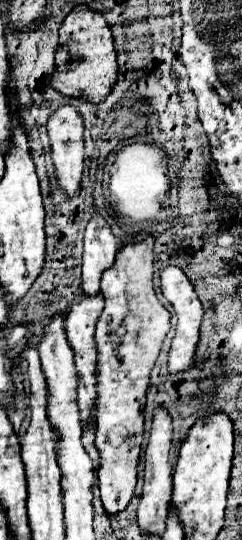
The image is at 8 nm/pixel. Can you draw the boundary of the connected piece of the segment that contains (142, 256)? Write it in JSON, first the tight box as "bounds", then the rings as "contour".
{"bounds":[95,237,171,515],"contour":[[[153,237],[125,245],[117,253],[115,265],[103,273],[101,293],[105,297],[105,309],[95,333],[99,349],[99,399],[95,409],[95,447],[99,451],[97,479],[105,513],[117,515],[125,511],[135,491],[143,441],[145,395],[151,369],[159,357],[163,339],[171,329],[169,311],[159,303],[153,289]]]}

